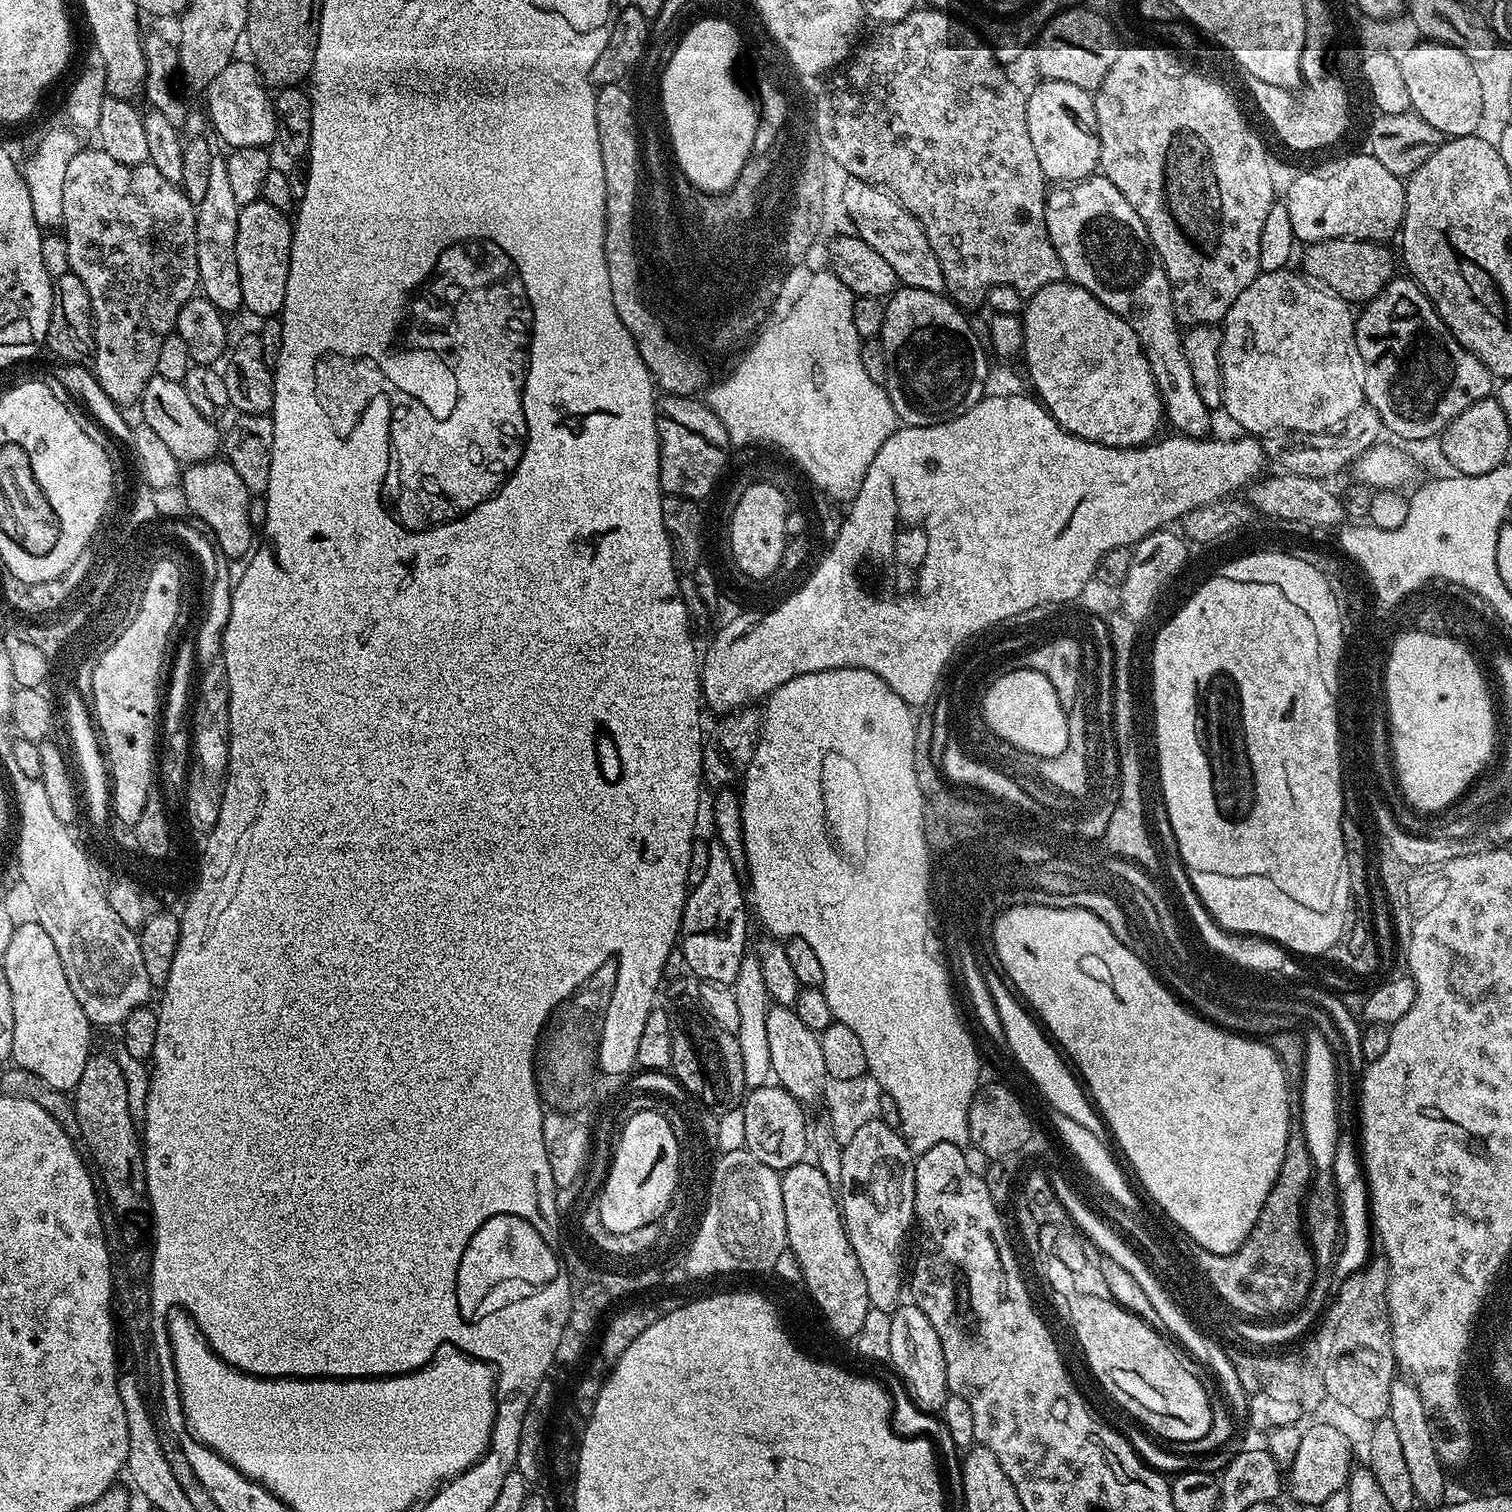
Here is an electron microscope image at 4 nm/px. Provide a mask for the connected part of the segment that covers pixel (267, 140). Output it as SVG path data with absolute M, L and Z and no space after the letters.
M228 72L218 74L208 88L208 116L216 132L228 143L229 149L242 146L262 148L271 145L276 138L276 112L272 108L273 97L259 79L228 80Z

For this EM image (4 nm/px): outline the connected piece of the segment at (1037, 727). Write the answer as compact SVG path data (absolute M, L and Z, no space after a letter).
M1018 669L1004 677L998 677L984 691L987 705L987 725L996 728L1001 736L1007 736L1013 743L1028 748L1029 751L1052 755L1060 752L1067 740L1067 714L1061 704L1061 695L1050 684L1046 674L1034 670Z

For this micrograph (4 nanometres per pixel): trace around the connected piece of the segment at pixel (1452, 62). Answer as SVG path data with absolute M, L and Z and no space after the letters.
M1422 42L1403 49L1399 57L1402 79L1410 94L1412 109L1419 109L1422 118L1430 122L1445 137L1473 135L1482 118L1482 87L1476 64L1465 49L1443 42Z

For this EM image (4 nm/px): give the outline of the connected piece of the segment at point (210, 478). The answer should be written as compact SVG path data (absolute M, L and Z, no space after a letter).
M213 458L202 460L199 464L189 464L185 471L188 473L186 502L189 504L189 513L207 529L214 543L222 546L229 561L243 561L253 551L254 529L248 513L250 493L242 478L238 478L238 470L234 470L227 459Z

